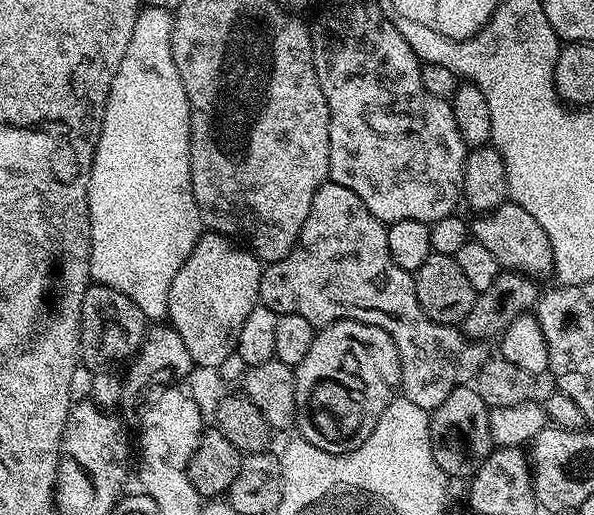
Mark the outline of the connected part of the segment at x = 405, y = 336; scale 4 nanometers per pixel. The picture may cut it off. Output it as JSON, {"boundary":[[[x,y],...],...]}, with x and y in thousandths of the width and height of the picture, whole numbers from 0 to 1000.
{"boundary":[[[556,348],[544,353],[534,379],[527,379],[520,425],[513,425],[513,441],[507,441],[507,456],[493,487],[487,487],[480,503],[455,509],[444,520],[436,590],[453,596],[466,610],[507,612],[507,619],[520,619],[520,627],[532,635],[559,631],[562,623],[606,623],[641,635],[641,643],[658,652],[672,683],[677,769],[721,798],[749,783],[749,775],[771,748],[793,748],[816,699],[815,687],[806,687],[808,664],[791,662],[778,637],[736,627],[722,619],[715,604],[709,604],[709,588],[702,588],[697,536],[668,518],[655,495],[652,437],[636,429],[621,402],[614,402],[614,394],[608,394],[608,386],[588,371],[588,363],[574,363]]]}

